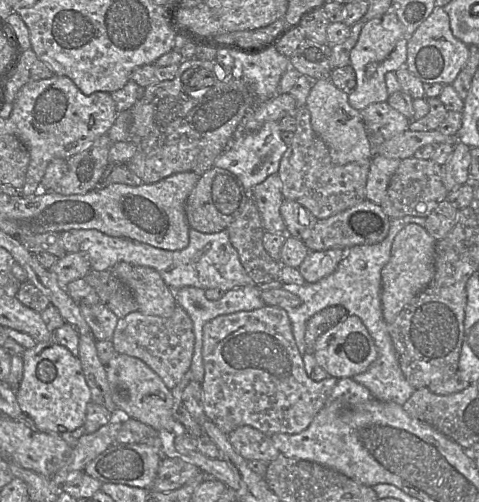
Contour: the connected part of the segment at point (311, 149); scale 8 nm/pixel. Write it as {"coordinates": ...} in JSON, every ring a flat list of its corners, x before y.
{"coordinates":[[299,108,295,117,294,137,281,158,278,171,283,198,299,203,318,220,327,219,364,201,371,160,346,165,333,163,328,147,312,129,308,108]]}

